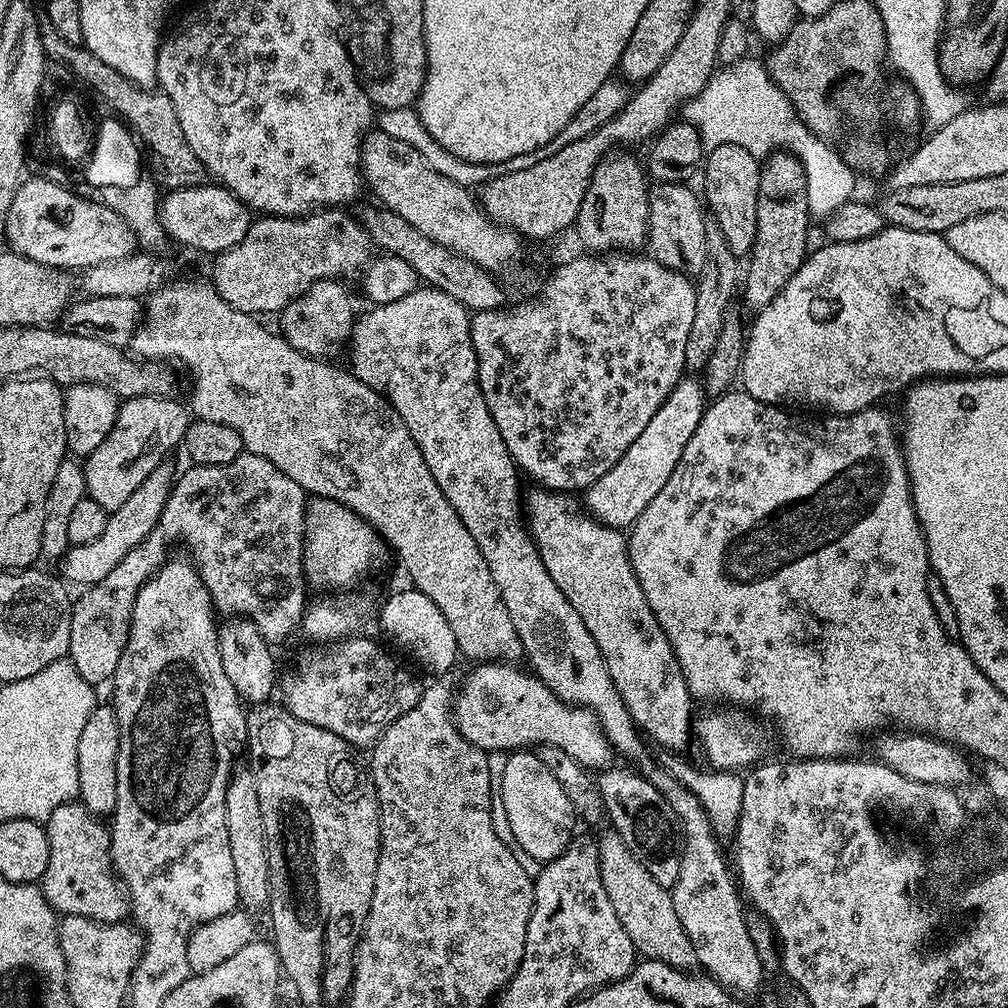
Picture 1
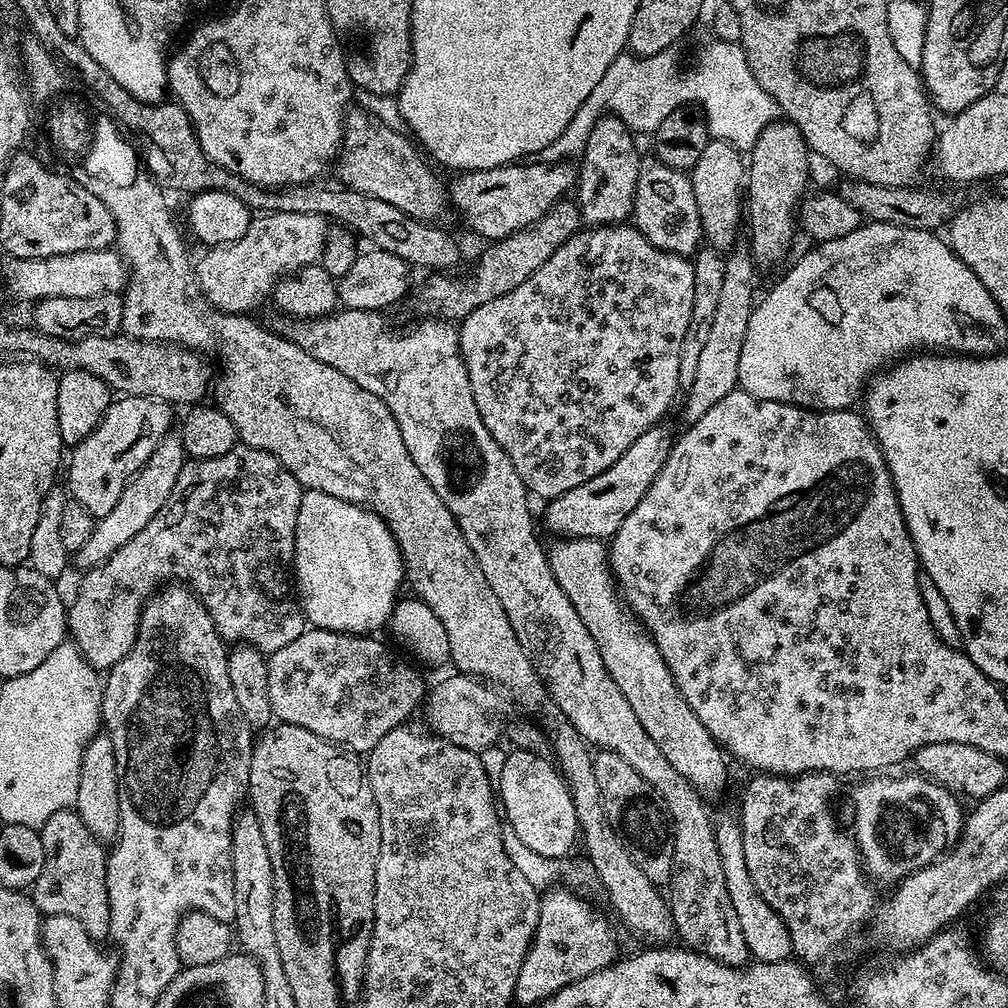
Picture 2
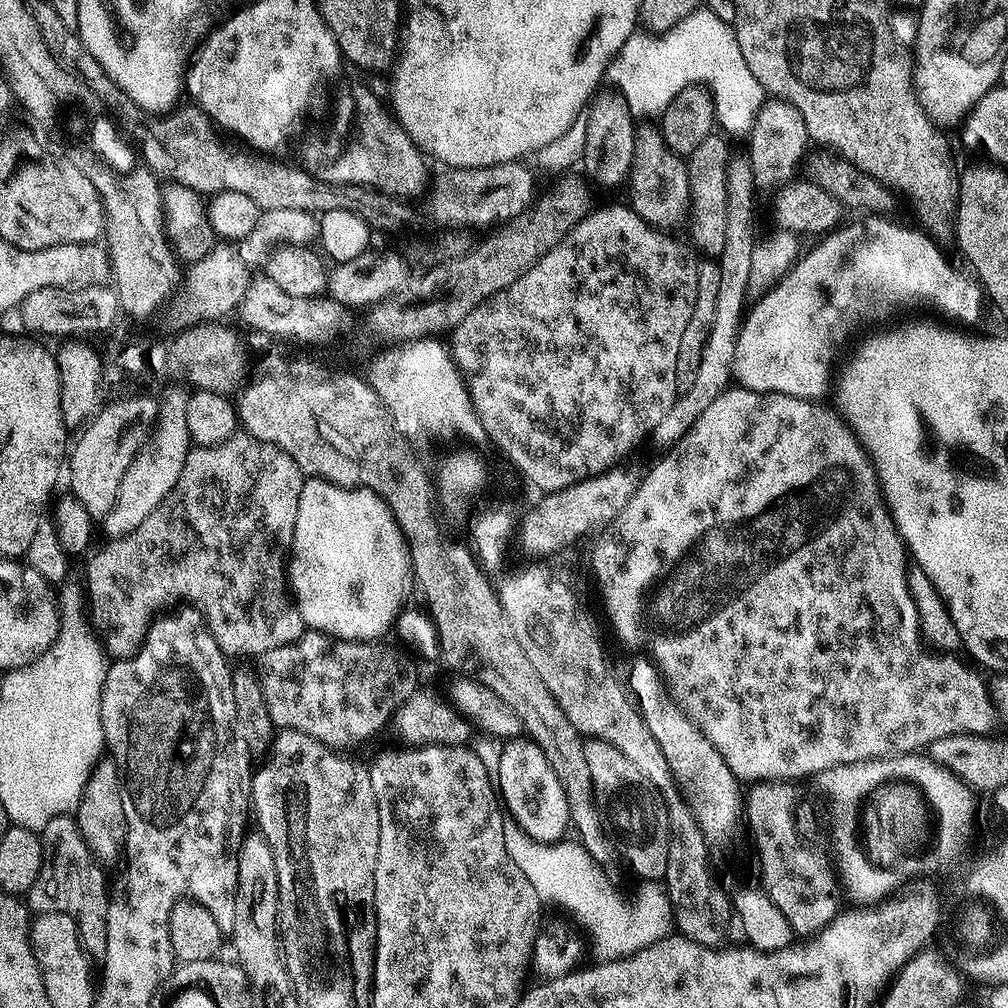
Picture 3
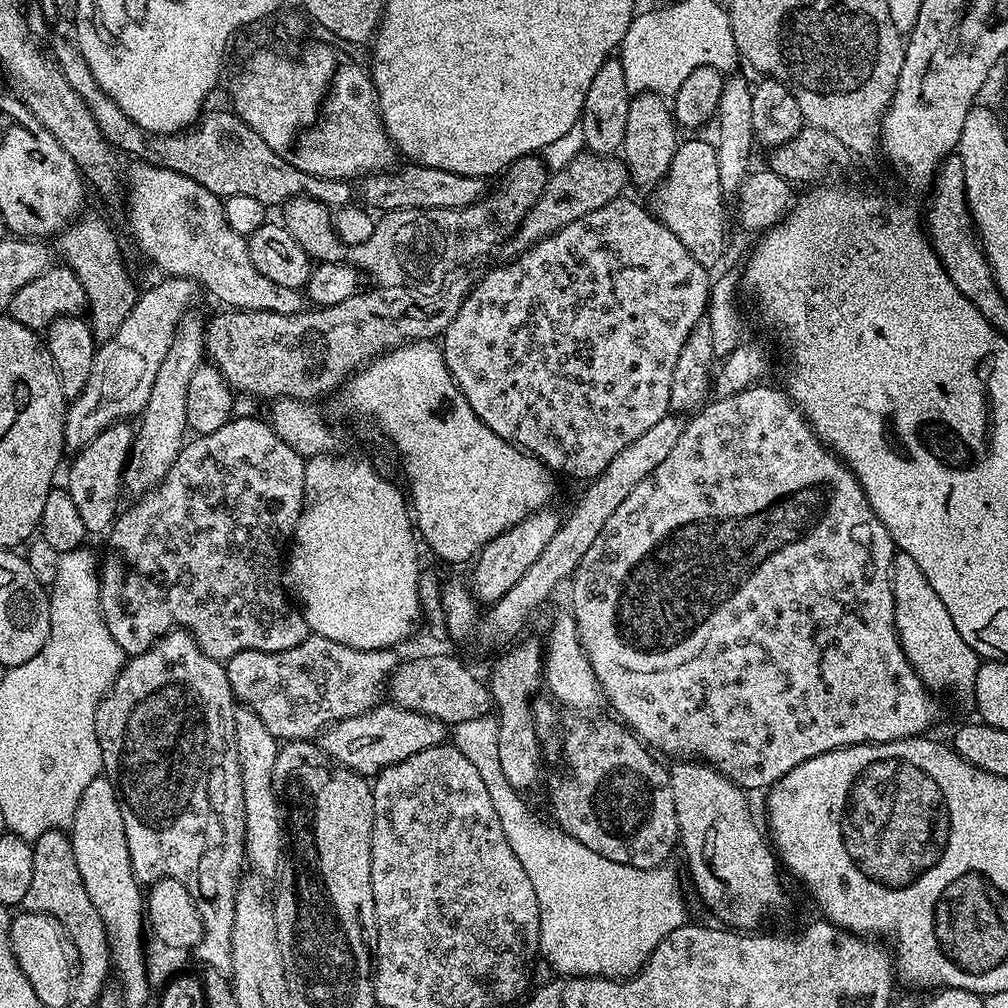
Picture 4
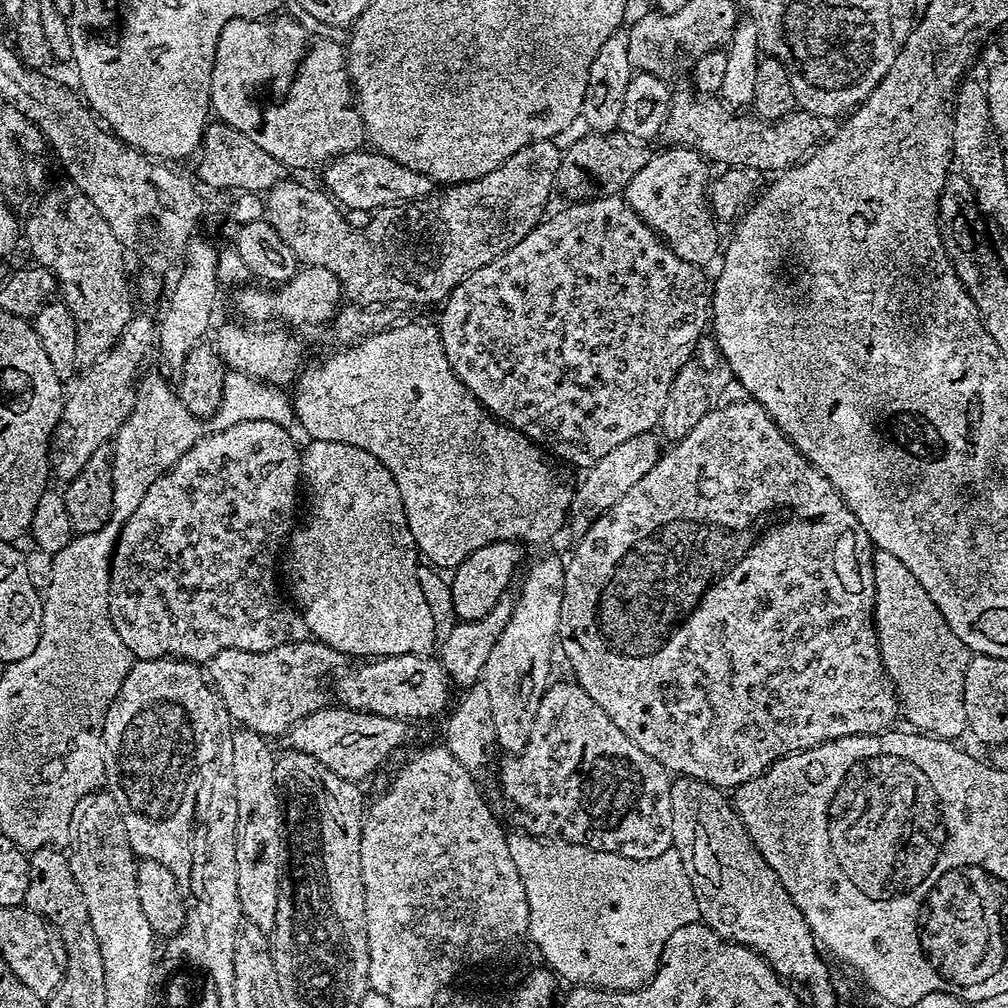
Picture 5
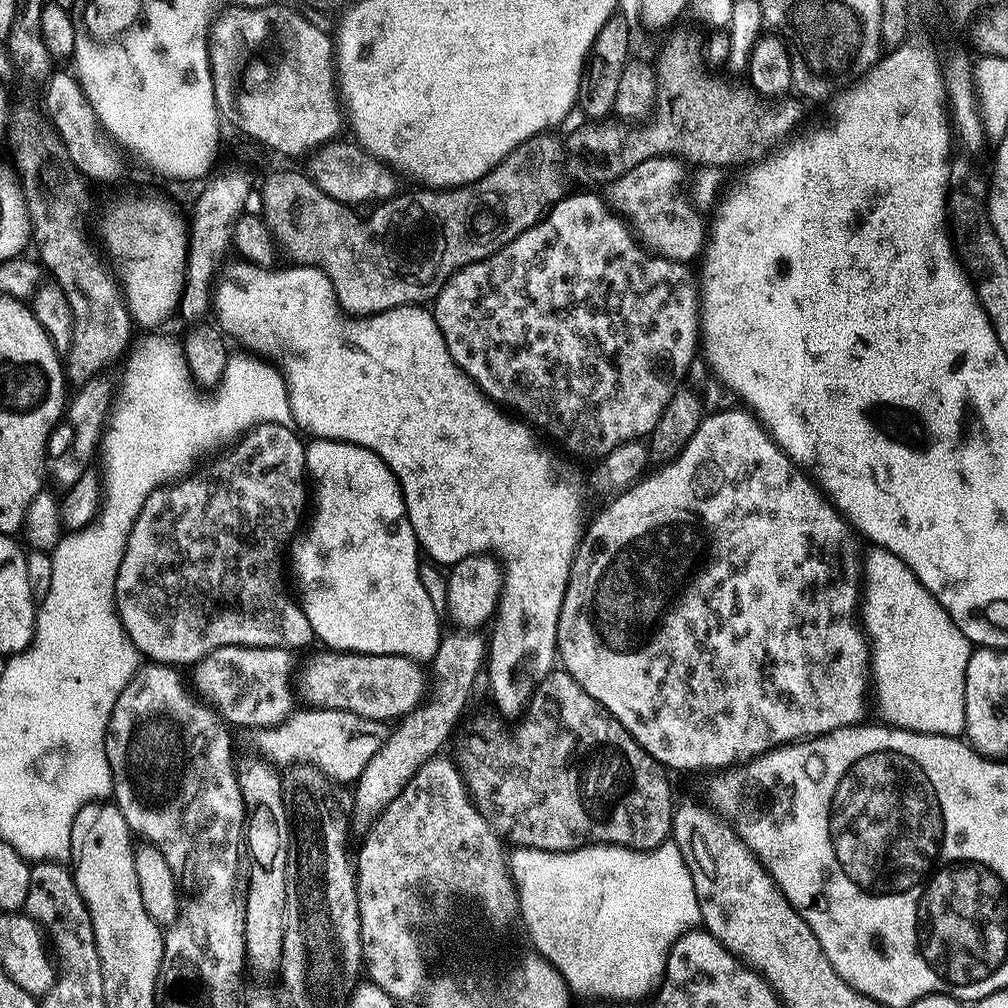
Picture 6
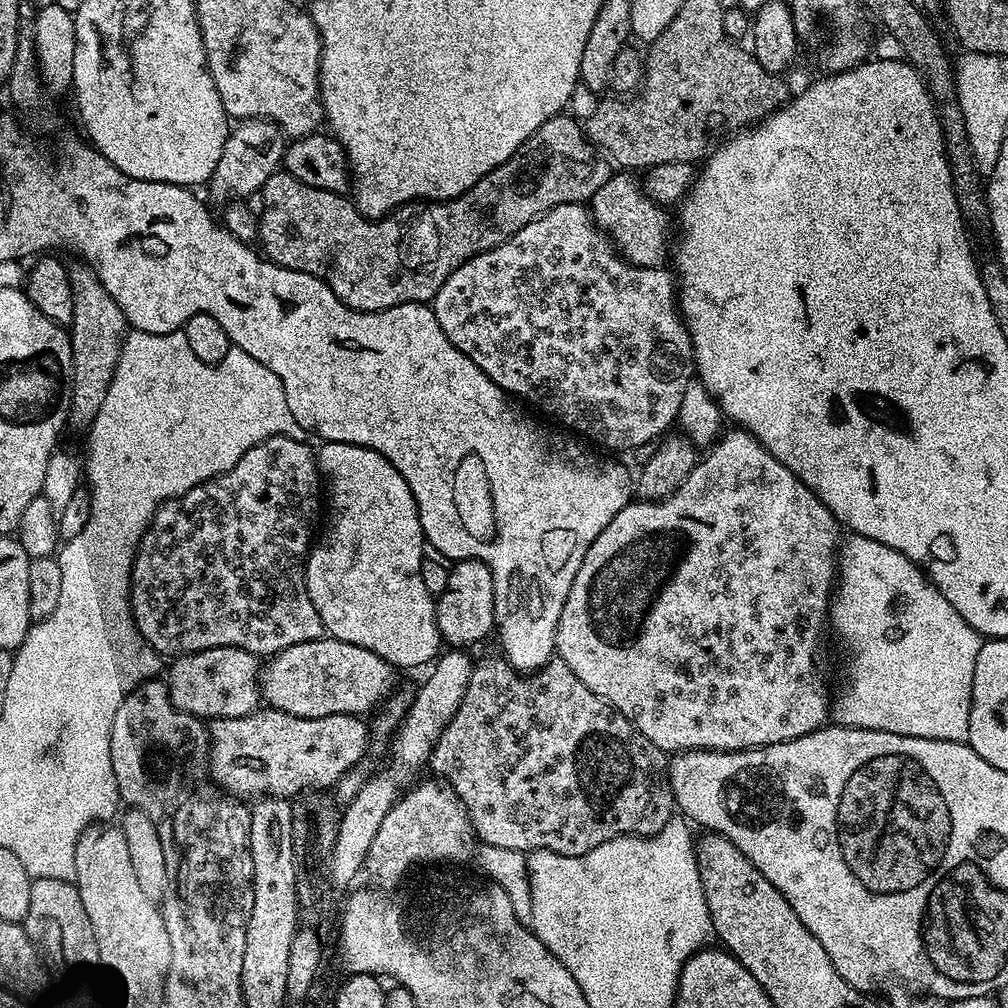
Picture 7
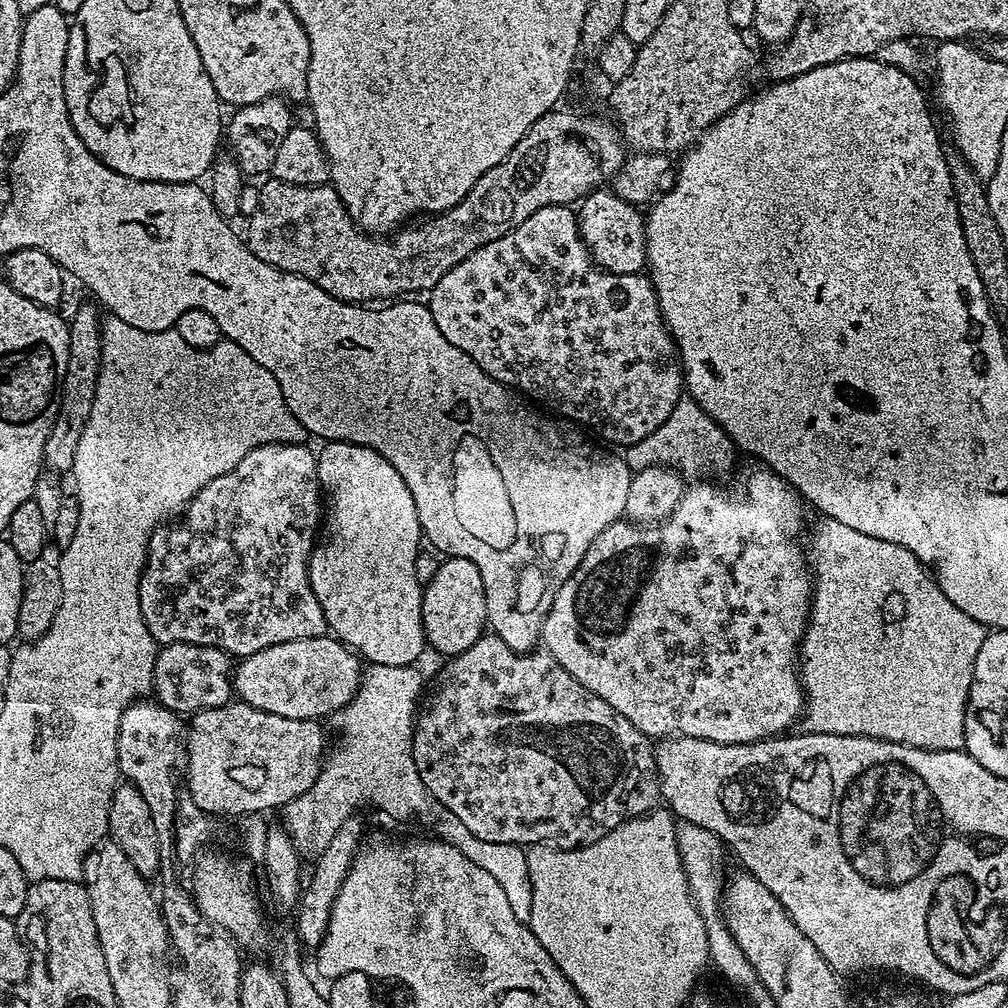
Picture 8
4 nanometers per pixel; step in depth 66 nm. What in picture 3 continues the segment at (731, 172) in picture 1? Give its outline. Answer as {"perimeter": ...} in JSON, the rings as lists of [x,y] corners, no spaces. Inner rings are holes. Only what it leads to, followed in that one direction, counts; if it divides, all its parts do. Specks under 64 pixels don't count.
{"perimeter":[[[711,134],[687,157],[688,198],[690,215],[687,217],[688,232],[692,240],[708,258],[719,257],[722,246],[726,246],[726,168],[730,151],[723,135]]]}

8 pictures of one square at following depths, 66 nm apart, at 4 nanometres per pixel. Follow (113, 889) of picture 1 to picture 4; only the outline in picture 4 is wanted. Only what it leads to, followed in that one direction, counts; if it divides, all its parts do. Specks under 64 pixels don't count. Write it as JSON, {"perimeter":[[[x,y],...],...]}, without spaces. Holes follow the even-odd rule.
{"perimeter":[[[55,828],[46,830],[32,844],[34,854],[34,878],[30,878],[30,890],[26,890],[23,907],[29,912],[45,912],[64,928],[72,945],[76,947],[78,971],[74,976],[74,996],[78,1001],[95,1002],[104,993],[106,981],[114,965],[108,931],[86,892],[82,874],[78,874],[78,862],[74,860],[72,838],[67,831]]]}

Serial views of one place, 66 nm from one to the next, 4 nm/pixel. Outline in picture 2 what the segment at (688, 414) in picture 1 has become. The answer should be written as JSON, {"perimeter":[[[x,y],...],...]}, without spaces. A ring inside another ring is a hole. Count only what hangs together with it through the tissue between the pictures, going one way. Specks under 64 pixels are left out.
{"perimeter":[[[657,426],[646,430],[610,470],[598,474],[598,478],[590,478],[590,482],[582,482],[582,486],[574,486],[574,490],[566,490],[566,494],[555,496],[547,501],[544,512],[544,524],[556,538],[611,538],[622,526],[622,522],[638,502],[650,490],[654,478],[662,470],[668,460],[674,440]]]}

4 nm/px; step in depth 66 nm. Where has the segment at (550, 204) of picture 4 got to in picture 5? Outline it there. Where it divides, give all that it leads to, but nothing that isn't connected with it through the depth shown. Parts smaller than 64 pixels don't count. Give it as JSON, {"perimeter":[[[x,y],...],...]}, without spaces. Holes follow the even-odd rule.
{"perimeter":[[[584,134],[581,140],[573,139],[563,149],[555,191],[565,196],[565,201],[595,200],[597,196],[615,196],[642,170],[649,158],[649,149],[640,142],[633,142],[623,134]]]}

